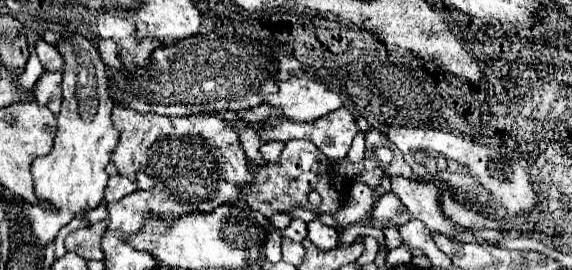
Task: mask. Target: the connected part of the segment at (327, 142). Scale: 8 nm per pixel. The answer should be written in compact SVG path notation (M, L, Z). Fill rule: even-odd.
M340 107L334 113L330 113L328 117L316 119L314 123L296 123L296 121L288 121L286 117L282 117L276 125L266 125L262 129L258 129L258 135L262 141L292 141L292 139L308 139L312 141L330 161L340 161L346 157L346 153L350 151L352 139L356 137L358 127L356 127L356 117L352 115L350 109Z

